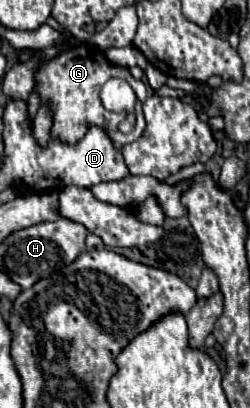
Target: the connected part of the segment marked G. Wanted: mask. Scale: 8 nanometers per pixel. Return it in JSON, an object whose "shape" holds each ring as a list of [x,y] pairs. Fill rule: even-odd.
{"shape":[[[75,44],[69,46],[67,50],[59,52],[55,58],[51,60],[41,60],[35,72],[35,92],[41,98],[41,104],[47,104],[51,108],[53,114],[53,126],[51,126],[51,138],[59,138],[61,142],[67,144],[75,144],[79,142],[79,138],[83,138],[83,134],[87,134],[87,126],[101,126],[107,136],[111,138],[113,146],[119,150],[129,142],[135,142],[143,130],[145,130],[145,118],[143,118],[143,102],[147,98],[147,88],[143,82],[135,80],[129,72],[129,68],[125,66],[117,66],[113,62],[107,60],[107,56],[93,44]],[[109,78],[123,78],[131,84],[137,102],[135,102],[135,116],[137,116],[137,124],[129,134],[119,132],[119,122],[125,120],[125,112],[109,112],[103,108],[101,98],[99,98],[99,90],[101,86],[109,80]]]}

